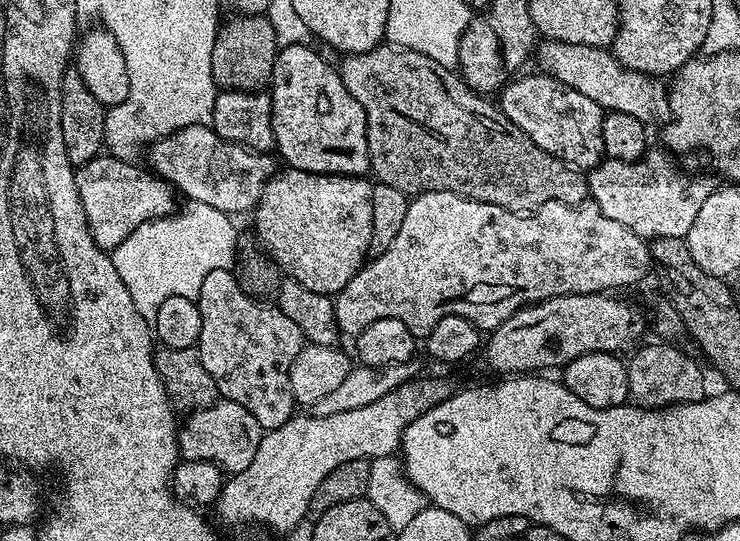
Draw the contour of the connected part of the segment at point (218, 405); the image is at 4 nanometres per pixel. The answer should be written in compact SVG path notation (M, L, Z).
M220 398L210 407L189 413L185 420L185 426L183 423L177 433L180 455L184 460L205 460L217 464L228 474L246 470L246 466L254 462L254 454L258 454L264 430L250 410L246 410L244 406Z

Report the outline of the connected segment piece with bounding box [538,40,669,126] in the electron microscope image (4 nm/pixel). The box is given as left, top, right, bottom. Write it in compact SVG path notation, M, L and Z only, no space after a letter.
M548 40L539 45L538 56L539 52L540 64L544 67L541 69L547 75L562 82L570 90L578 90L578 94L586 94L590 102L598 102L598 106L608 112L634 114L634 118L638 118L645 126L652 126L659 116L664 118L669 115L669 89L665 81L622 66L622 62L618 62L618 58L608 48Z

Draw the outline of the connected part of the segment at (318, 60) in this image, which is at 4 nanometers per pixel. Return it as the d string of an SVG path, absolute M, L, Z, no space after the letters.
M288 44L277 51L270 95L275 151L287 167L327 176L364 176L369 171L366 110L346 90L339 71L314 49Z

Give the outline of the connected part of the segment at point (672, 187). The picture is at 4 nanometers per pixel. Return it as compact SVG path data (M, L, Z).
M649 150L641 160L634 162L605 158L586 176L591 203L596 204L606 218L622 222L622 226L634 230L634 234L646 242L658 238L687 237L702 202L706 202L706 198L710 198L718 187L715 175L687 176L676 169L672 161L675 159L667 151L659 151Z

